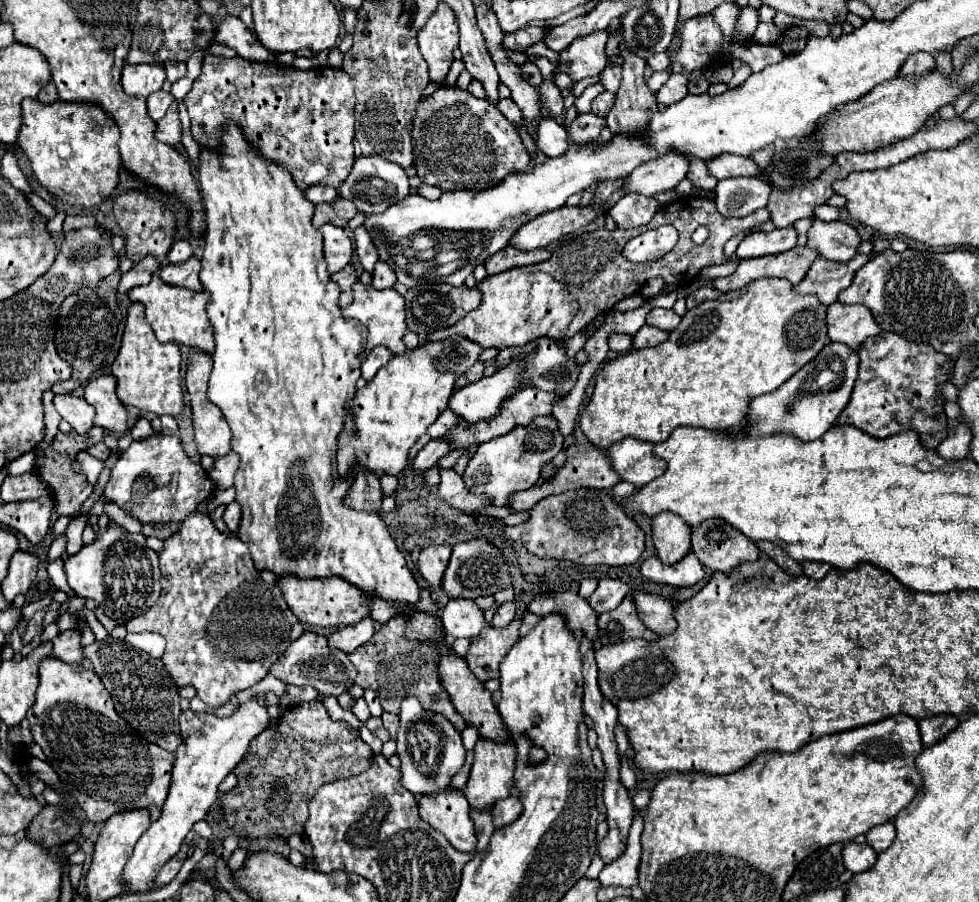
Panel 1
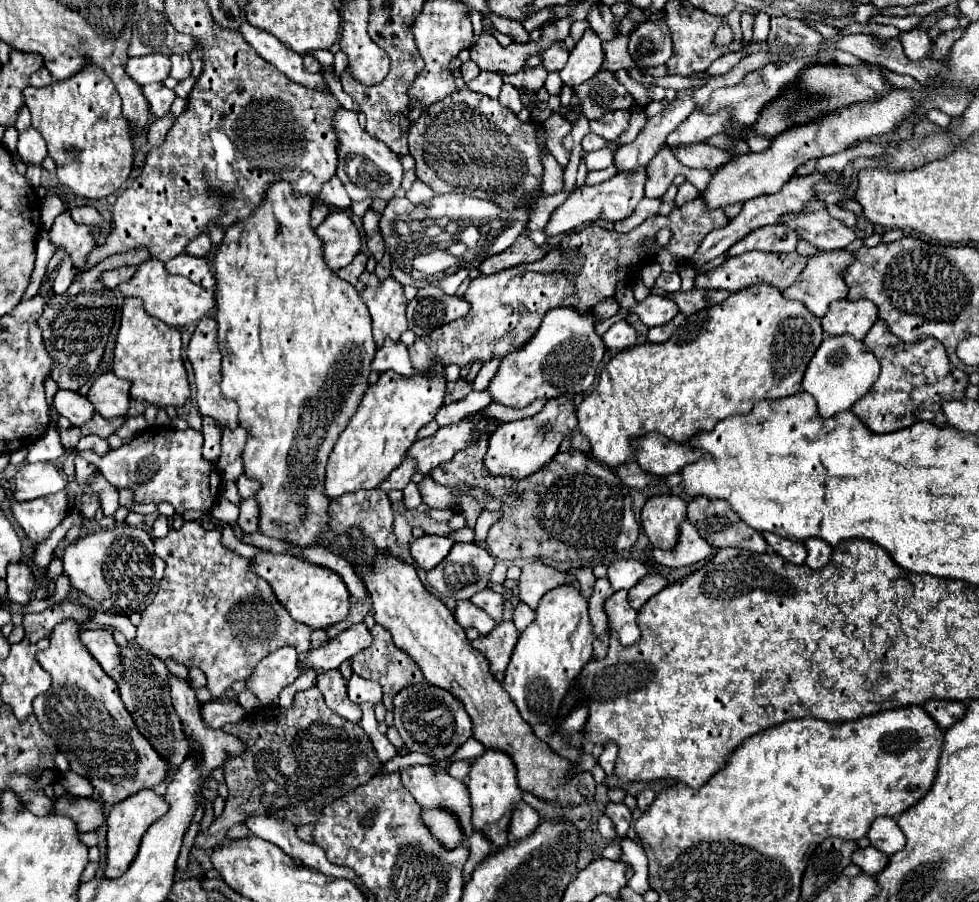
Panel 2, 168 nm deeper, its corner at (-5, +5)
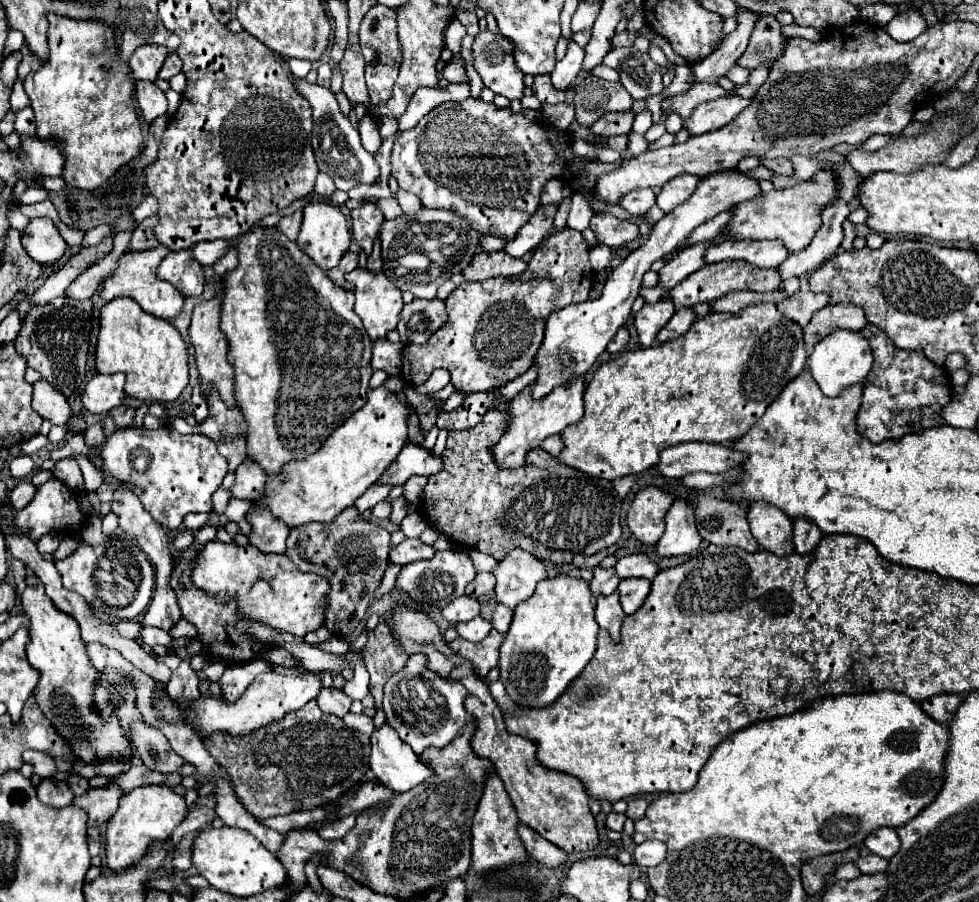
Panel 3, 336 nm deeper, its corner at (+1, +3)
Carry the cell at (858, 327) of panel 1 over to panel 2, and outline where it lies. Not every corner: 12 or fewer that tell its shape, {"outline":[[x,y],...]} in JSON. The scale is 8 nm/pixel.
{"outline":[[838,300],[820,322],[828,336],[862,340],[876,320],[874,302]]}

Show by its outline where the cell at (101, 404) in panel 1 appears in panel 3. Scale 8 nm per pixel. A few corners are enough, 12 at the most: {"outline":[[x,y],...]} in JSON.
{"outline":[[96,374],[82,392],[92,414],[124,402],[126,376]]}

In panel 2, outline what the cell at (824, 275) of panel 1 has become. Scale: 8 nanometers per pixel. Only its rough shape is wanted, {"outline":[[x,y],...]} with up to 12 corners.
{"outline":[[820,252],[808,260],[784,298],[802,302],[816,318],[846,298],[840,272],[850,252]]}

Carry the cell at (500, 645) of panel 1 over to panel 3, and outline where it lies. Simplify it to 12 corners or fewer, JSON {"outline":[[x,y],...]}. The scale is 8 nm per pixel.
{"outline":[[492,630],[482,642],[456,638],[448,646],[470,660],[478,676],[498,666],[504,636]]}

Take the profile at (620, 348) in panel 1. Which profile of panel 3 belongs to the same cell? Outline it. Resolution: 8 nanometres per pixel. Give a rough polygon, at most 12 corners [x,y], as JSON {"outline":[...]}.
{"outline":[[618,328],[606,350],[616,356],[630,340],[628,330]]}

